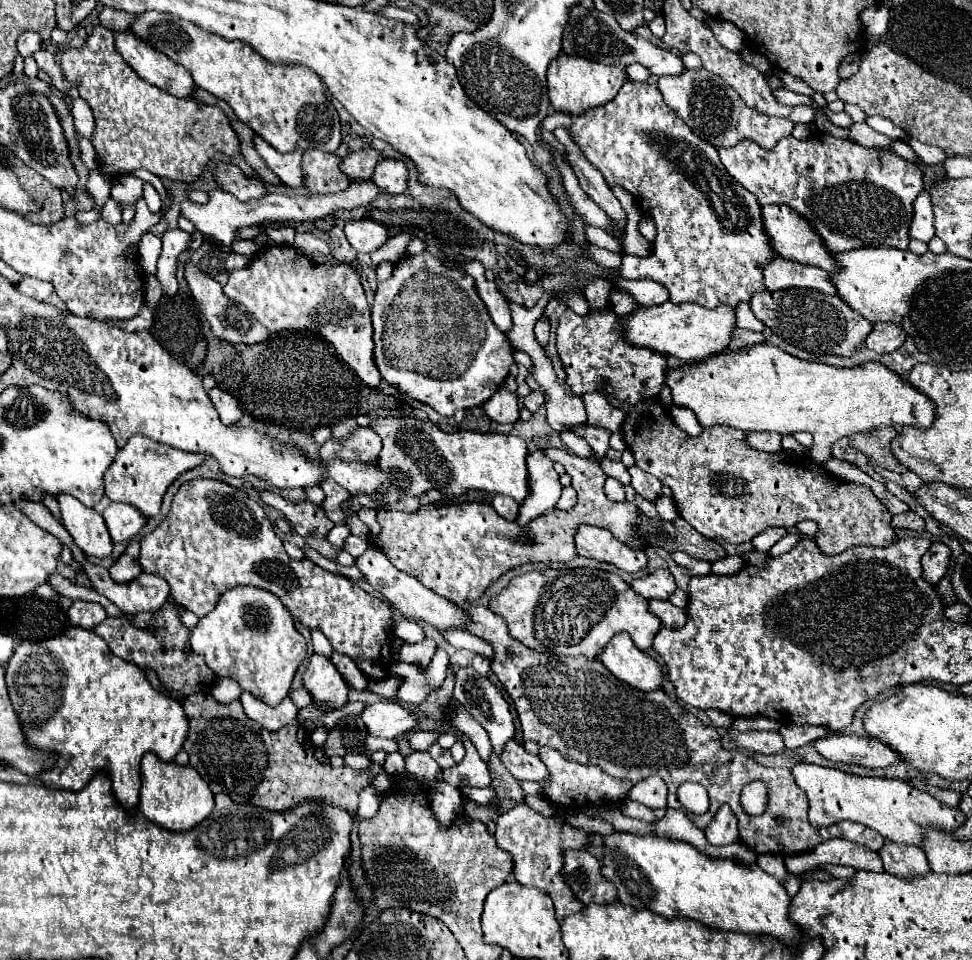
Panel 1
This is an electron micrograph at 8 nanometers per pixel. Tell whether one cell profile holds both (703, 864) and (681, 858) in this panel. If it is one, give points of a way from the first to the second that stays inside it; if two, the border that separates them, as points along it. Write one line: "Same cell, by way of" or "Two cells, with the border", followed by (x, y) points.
Same cell, by way of (692, 862)

